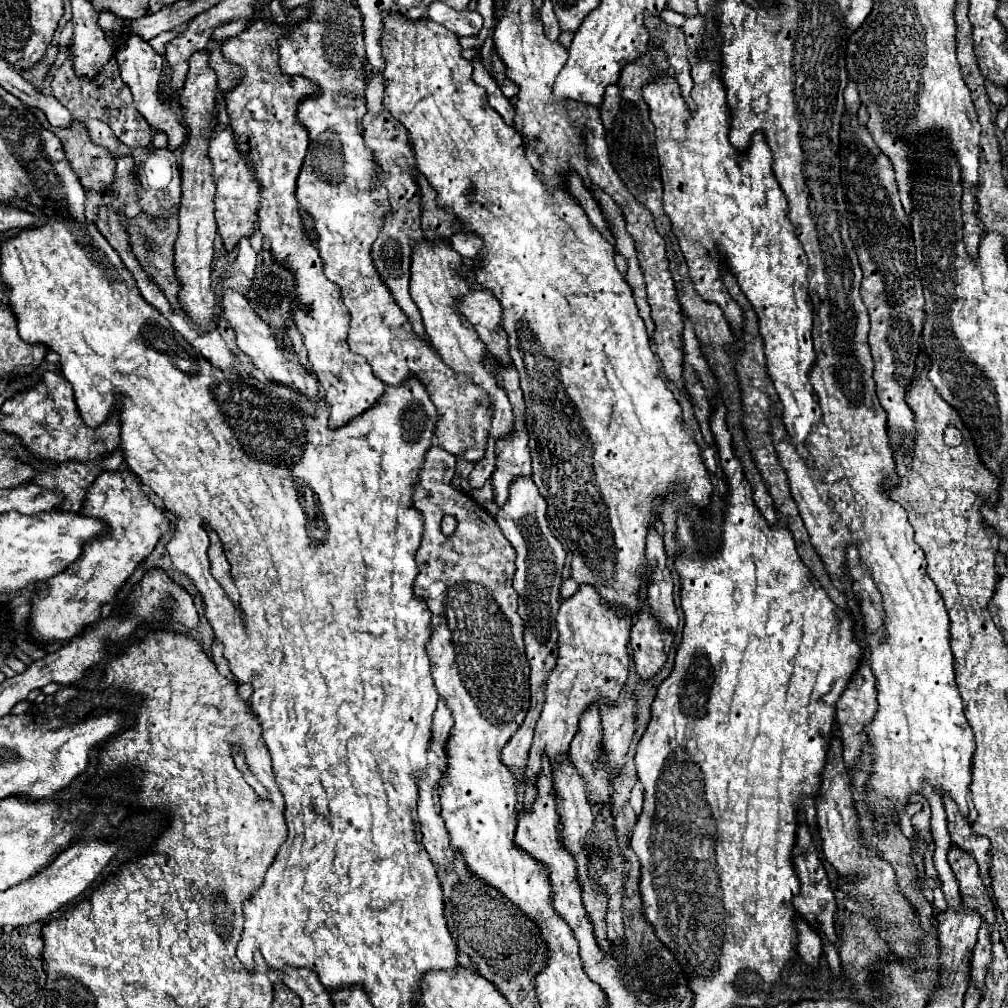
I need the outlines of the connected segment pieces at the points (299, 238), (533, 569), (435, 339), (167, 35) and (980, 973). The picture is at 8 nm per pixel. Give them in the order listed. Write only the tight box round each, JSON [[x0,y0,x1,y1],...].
[[222,14,384,428],[496,476,564,788],[410,240,514,438],[150,32,176,56],[972,926,992,988]]

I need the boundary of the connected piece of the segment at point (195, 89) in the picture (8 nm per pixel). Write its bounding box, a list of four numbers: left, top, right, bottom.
[174,52,218,332]

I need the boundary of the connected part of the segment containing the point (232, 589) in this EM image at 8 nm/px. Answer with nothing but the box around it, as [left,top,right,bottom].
[208,530,240,610]

